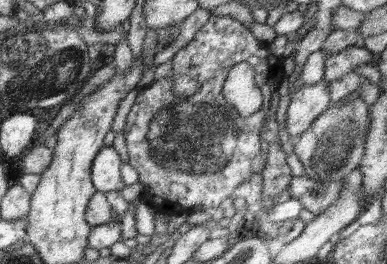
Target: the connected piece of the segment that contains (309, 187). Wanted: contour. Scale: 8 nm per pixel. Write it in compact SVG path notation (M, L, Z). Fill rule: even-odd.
M292 176L286 190L289 191L290 198L300 199L304 208L318 216L330 204L336 202L342 188L344 188L344 179L322 182L306 176Z

